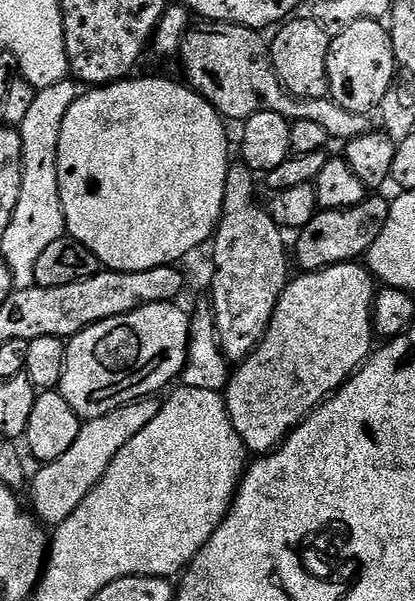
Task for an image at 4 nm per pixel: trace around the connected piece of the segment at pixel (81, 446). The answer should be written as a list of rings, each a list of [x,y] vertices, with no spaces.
[[[145,398],[129,404],[127,408],[110,410],[110,414],[102,414],[102,418],[83,421],[78,438],[74,438],[74,446],[70,446],[70,450],[66,450],[62,458],[43,465],[38,471],[38,476],[30,484],[30,508],[37,521],[44,526],[66,522],[66,518],[70,518],[70,514],[74,514],[74,510],[82,506],[86,494],[90,494],[90,490],[98,486],[118,450],[122,450],[128,445],[130,438],[134,438],[134,434],[146,430],[146,426],[150,426],[150,422],[158,418],[160,405],[159,399]]]

